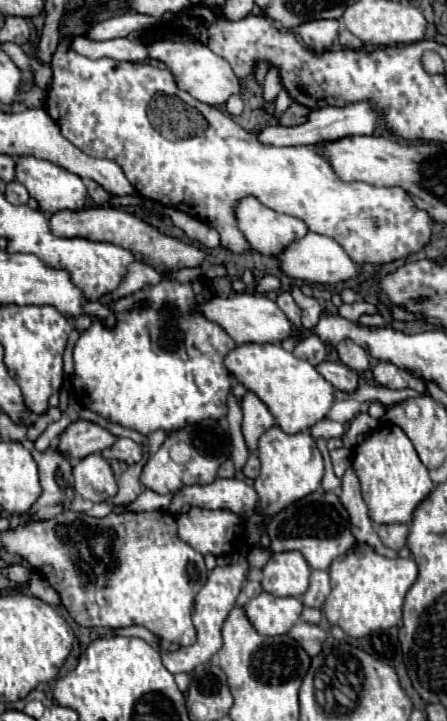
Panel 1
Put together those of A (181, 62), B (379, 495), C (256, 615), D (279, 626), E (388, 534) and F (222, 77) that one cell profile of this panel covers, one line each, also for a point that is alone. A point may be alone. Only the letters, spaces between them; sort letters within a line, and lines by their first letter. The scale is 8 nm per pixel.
A F
B
C D
E

